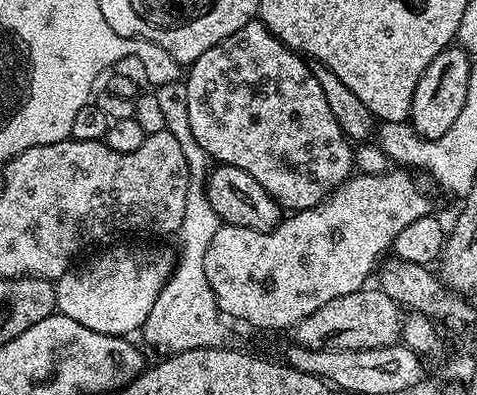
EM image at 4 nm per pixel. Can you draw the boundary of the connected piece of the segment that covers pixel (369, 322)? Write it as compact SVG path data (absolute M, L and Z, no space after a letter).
M364 286L358 292L345 294L341 298L333 298L333 302L325 302L321 310L313 310L309 318L301 318L293 327L294 343L305 346L309 350L369 350L384 348L390 344L398 344L403 331L404 313L389 294L380 292L378 287Z

